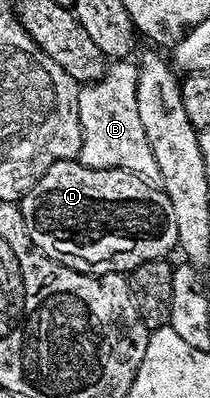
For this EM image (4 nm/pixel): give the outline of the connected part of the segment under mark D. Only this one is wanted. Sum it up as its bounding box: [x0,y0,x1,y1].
[19,160,177,277]

